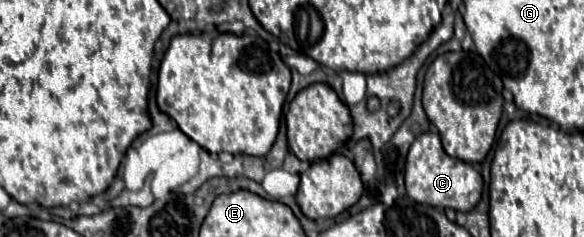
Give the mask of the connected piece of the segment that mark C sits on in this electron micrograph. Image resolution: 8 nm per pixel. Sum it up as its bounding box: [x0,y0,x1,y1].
[405,131,483,211]

